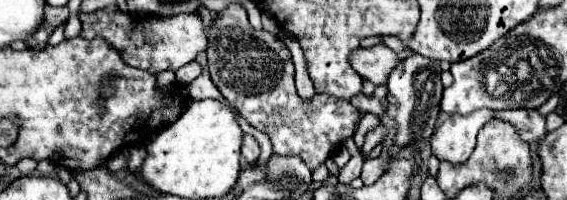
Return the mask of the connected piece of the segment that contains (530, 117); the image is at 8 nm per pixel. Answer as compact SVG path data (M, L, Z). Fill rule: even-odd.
M508 109L508 111L494 111L494 117L510 123L516 127L518 135L526 143L540 141L548 131L546 131L546 119L536 111L536 109Z

